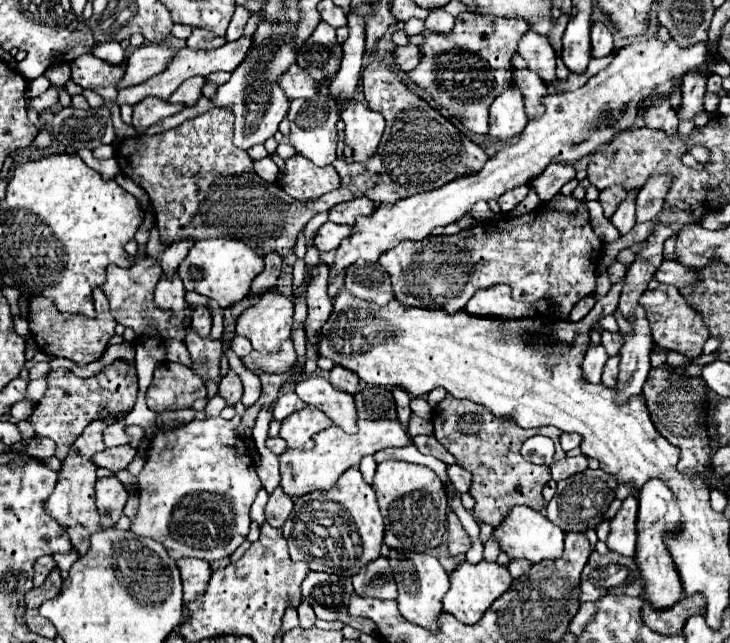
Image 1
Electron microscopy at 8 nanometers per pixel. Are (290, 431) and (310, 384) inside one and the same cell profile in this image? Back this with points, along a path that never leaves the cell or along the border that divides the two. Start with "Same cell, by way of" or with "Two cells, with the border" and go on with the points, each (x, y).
Two cells, with the border (306, 405), (312, 405), (313, 407), (317, 407), (317, 409), (323, 411), (323, 413), (325, 413), (327, 417), (330, 417), (333, 420), (334, 424)

